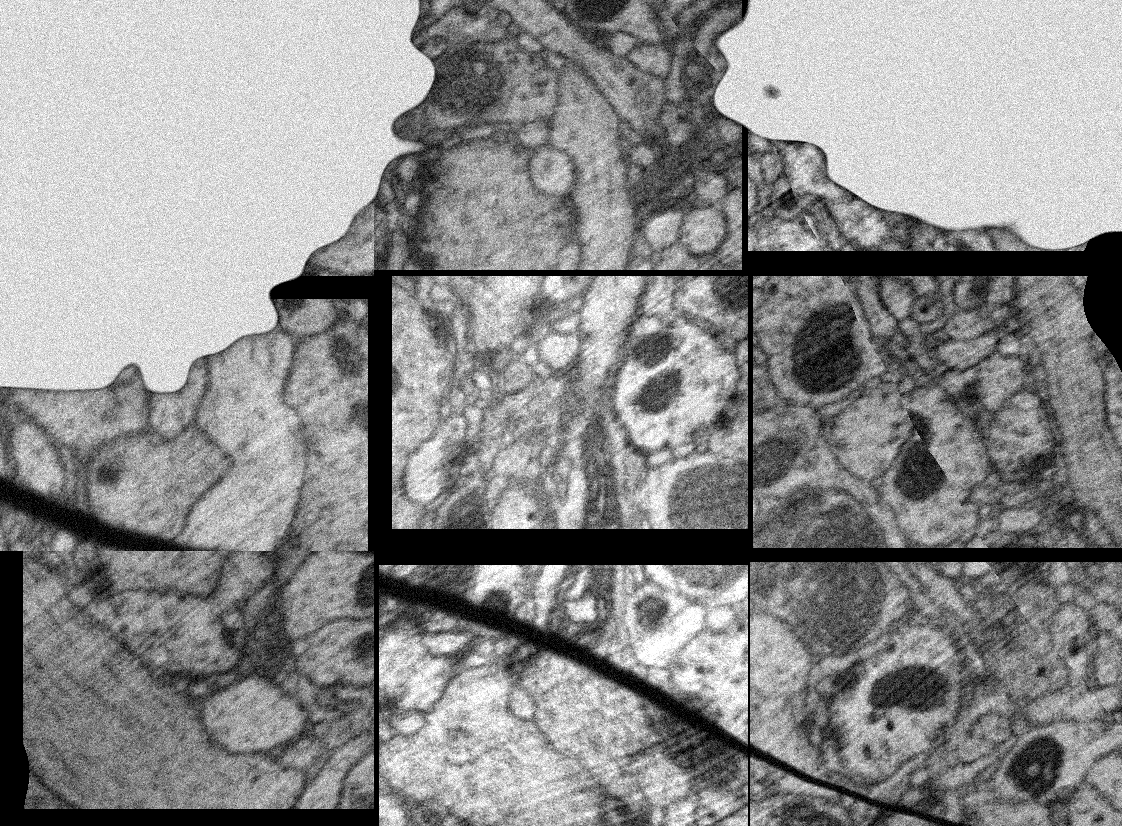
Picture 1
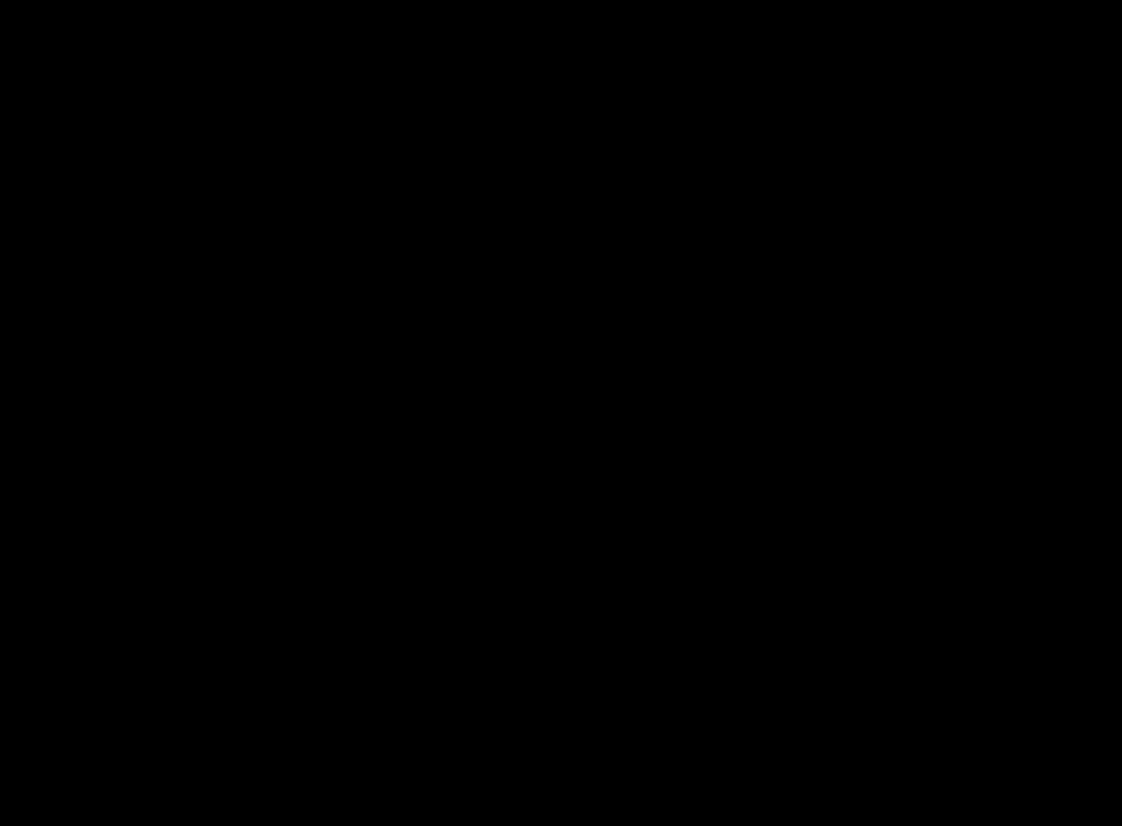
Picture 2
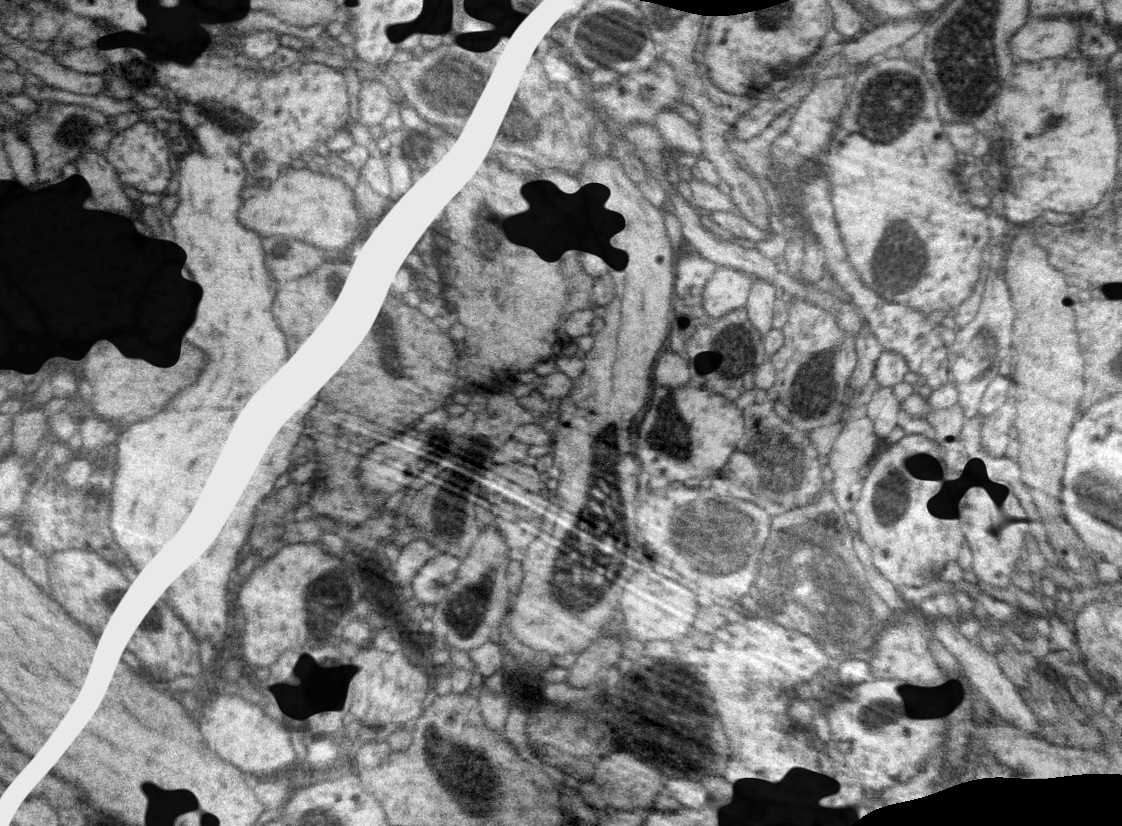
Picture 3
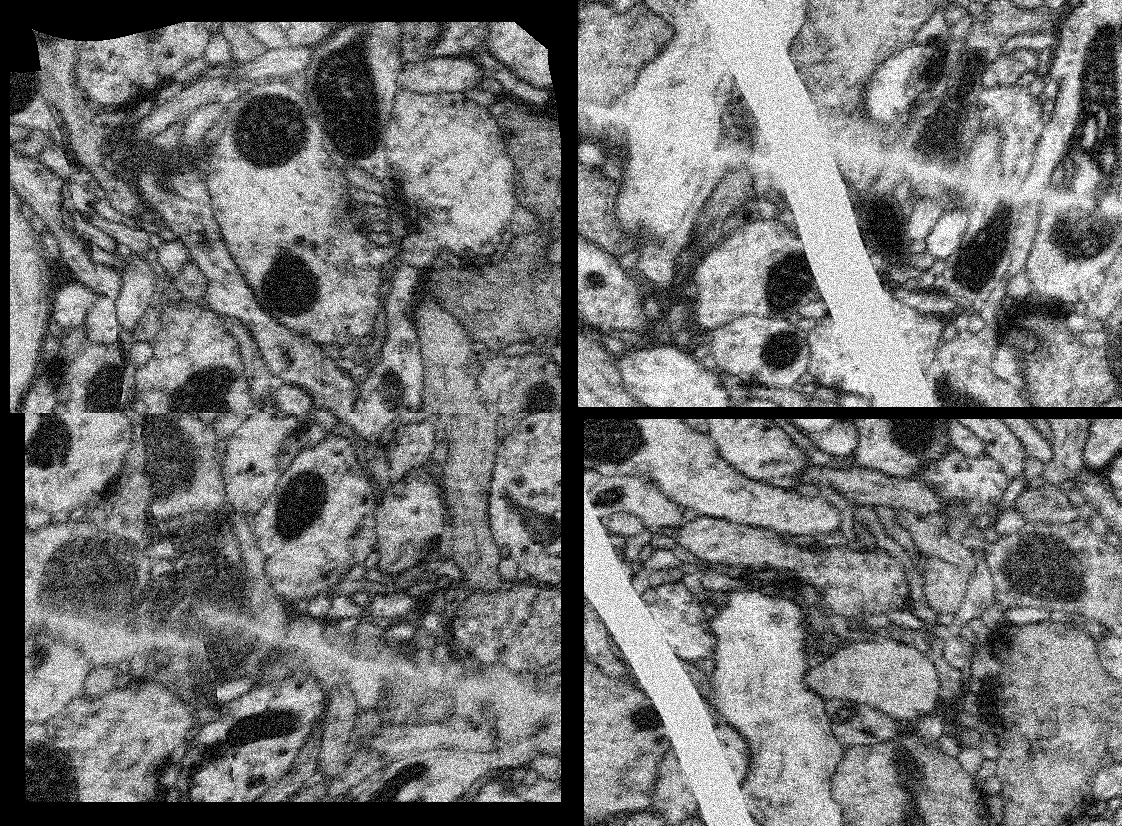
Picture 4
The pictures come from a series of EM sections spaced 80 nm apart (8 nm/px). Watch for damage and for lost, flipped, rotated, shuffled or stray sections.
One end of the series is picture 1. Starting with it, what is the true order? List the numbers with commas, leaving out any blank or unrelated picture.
1, 4, 3

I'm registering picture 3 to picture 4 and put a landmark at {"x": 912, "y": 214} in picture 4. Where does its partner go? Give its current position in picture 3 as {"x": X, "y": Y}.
{"x": 403, "y": 558}

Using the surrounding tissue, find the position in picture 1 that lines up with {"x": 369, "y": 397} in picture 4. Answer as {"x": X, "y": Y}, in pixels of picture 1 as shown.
{"x": 960, "y": 292}

